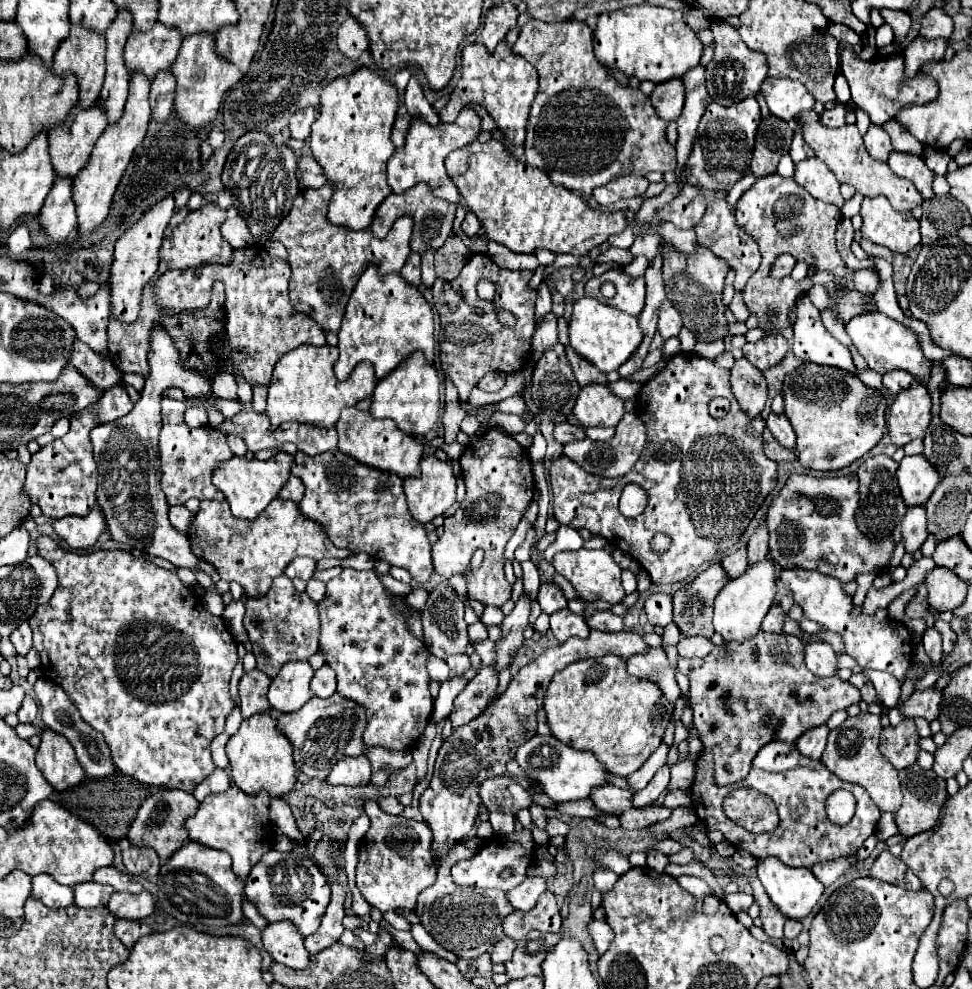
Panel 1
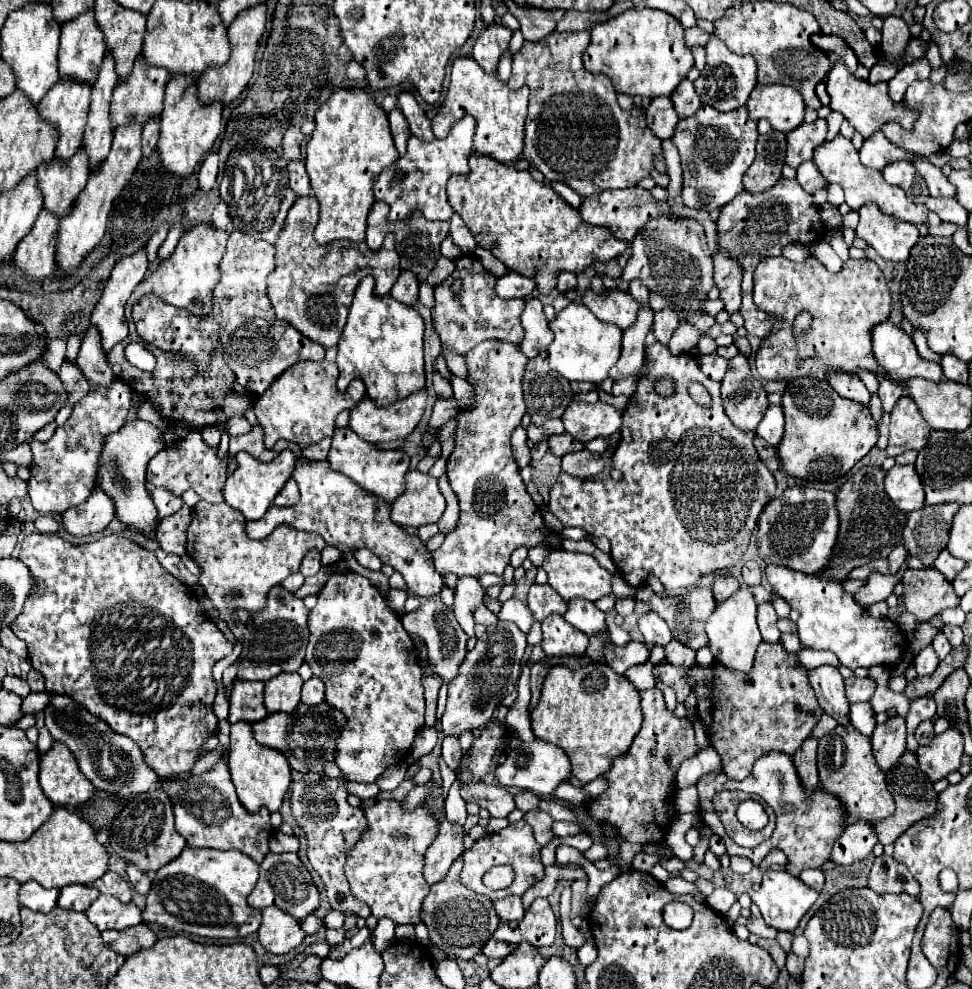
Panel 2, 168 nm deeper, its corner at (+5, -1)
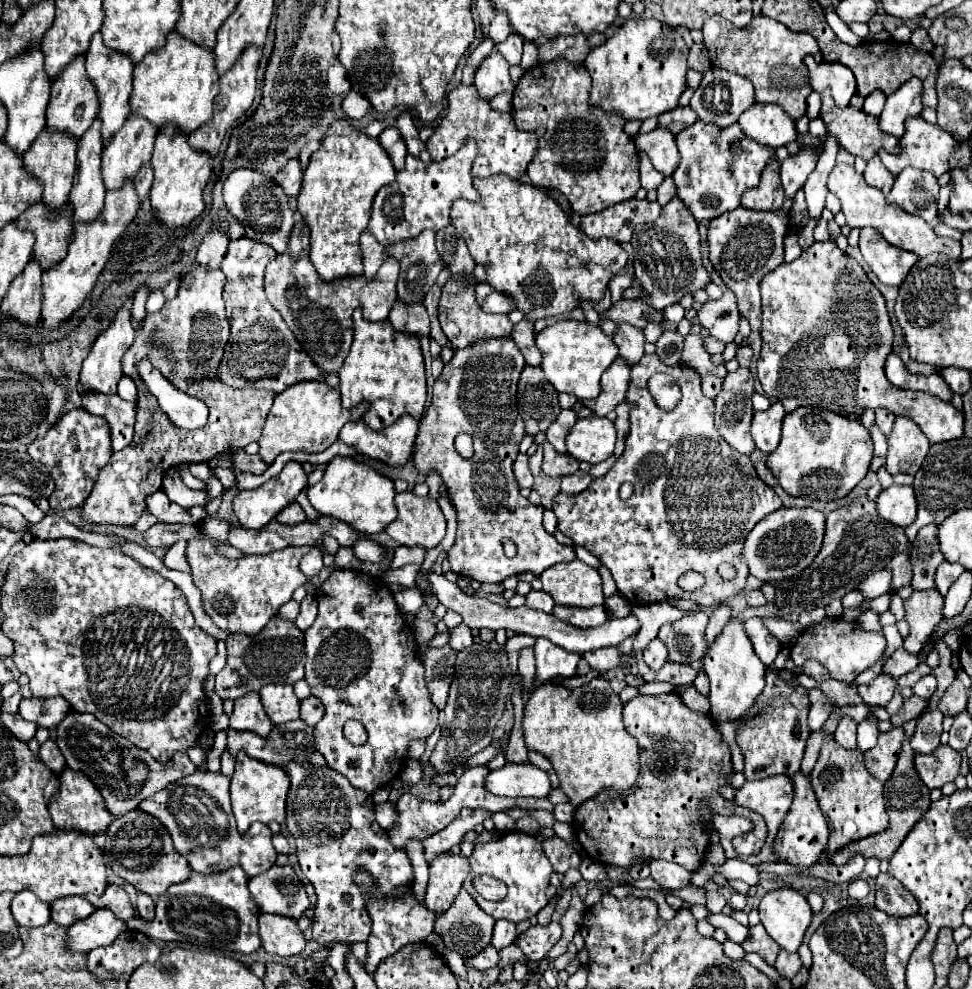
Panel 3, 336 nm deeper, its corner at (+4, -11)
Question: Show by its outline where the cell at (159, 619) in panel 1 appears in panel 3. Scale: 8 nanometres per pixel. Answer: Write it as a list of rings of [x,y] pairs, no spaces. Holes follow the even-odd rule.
[[[35,538],[35,558],[31,554],[15,554],[15,558],[7,566],[5,584],[1,588],[1,610],[5,612],[5,624],[1,624],[1,630],[13,640],[13,662],[19,668],[21,674],[29,676],[29,688],[35,698],[51,698],[51,696],[63,696],[75,712],[89,712],[97,716],[103,724],[107,724],[113,732],[125,736],[135,746],[147,750],[155,760],[169,760],[173,752],[181,750],[185,752],[199,734],[211,726],[211,714],[207,710],[205,692],[203,692],[203,680],[209,676],[209,662],[217,654],[217,640],[205,634],[197,624],[195,618],[187,606],[187,600],[183,592],[163,578],[161,574],[153,572],[151,568],[145,568],[137,564],[133,558],[125,556],[119,550],[113,548],[95,548],[81,540],[73,538],[55,538],[55,540],[41,540]]]

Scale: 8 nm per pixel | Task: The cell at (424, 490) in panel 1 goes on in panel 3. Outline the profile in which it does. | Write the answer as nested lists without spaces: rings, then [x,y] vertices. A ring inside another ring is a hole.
[[[403,492],[395,496],[395,506],[399,516],[385,532],[401,546],[421,546],[431,550],[445,538],[445,518],[437,500]]]

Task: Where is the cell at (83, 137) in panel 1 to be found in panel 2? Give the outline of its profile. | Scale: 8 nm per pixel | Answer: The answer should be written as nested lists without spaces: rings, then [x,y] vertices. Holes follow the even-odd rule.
[[[78,150],[72,156],[68,166],[60,166],[56,156],[50,166],[40,166],[38,170],[38,186],[44,194],[44,208],[54,212],[56,216],[68,214],[74,198],[88,182],[88,162],[84,162],[84,150]]]

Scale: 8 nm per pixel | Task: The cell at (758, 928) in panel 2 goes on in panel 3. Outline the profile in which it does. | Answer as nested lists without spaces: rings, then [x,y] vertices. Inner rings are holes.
[[[761,924],[749,928],[749,936],[741,946],[745,952],[759,954],[769,966],[775,964],[775,958],[779,954],[779,944],[773,942],[773,938],[765,932],[765,928],[761,928]]]

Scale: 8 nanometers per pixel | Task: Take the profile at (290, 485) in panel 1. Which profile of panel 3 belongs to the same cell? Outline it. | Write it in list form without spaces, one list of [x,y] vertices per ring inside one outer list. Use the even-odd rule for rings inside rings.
[[[297,502],[289,504],[287,508],[283,508],[283,510],[277,514],[277,522],[281,522],[281,524],[287,524],[287,526],[301,524],[303,520],[305,520],[305,512],[303,512],[303,508],[301,508]]]

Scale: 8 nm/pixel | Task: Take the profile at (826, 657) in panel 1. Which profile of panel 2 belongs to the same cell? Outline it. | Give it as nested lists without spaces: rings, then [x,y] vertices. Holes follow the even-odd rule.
[[[818,666],[808,670],[808,682],[816,692],[816,698],[826,714],[836,718],[840,724],[848,724],[848,700],[844,696],[844,678],[834,666]]]

